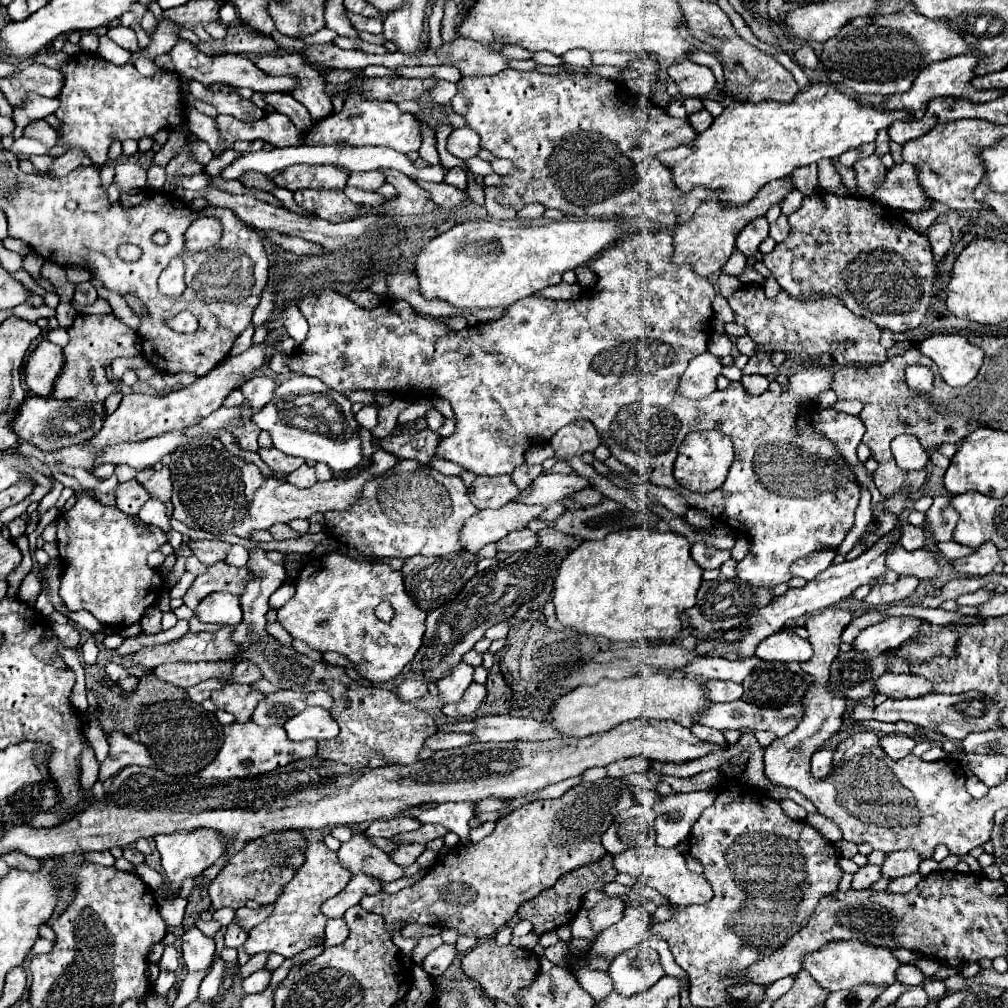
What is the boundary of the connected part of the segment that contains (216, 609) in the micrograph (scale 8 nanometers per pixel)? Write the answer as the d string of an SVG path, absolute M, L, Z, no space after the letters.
M213 592L201 600L195 610L195 616L203 624L239 624L241 622L241 604L239 596L229 592Z

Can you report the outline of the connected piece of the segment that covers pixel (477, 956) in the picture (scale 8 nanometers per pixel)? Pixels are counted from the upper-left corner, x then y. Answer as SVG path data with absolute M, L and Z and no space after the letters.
M493 938L481 940L471 952L465 954L465 958L461 960L461 970L467 978L475 980L477 984L481 984L485 996L489 998L497 998L507 1002L509 1006L515 1006L515 998L513 994L527 986L539 972L539 960L535 952L523 950L523 948L515 948L515 946L497 946Z

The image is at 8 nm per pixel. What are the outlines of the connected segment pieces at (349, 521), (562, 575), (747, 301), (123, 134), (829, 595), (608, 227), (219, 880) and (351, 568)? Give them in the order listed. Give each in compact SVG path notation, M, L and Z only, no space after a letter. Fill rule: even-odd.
M431 458L431 468L419 464L415 460L401 460L397 466L389 468L381 476L375 476L365 484L361 500L353 504L345 512L327 512L325 514L325 528L329 524L329 532L345 546L355 548L363 556L397 556L409 558L415 554L423 556L445 556L451 552L459 552L459 532L467 518L471 518L477 508L471 504L467 488L463 480L457 476L463 468L445 460L445 458Z
M637 526L613 532L603 540L585 540L559 566L553 590L557 620L583 634L605 636L609 640L673 640L681 630L681 612L695 604L695 594L701 586L701 572L703 570L689 554L689 540L675 532Z
M743 284L731 298L729 304L735 312L735 322L747 328L747 334L753 338L755 344L761 344L765 350L757 350L743 374L785 374L789 376L791 370L799 370L807 364L815 366L831 366L833 360L839 360L841 366L845 364L881 364L887 360L887 352L881 346L881 328L863 316L855 316L837 296L819 296L819 298L793 298L785 290L779 290L777 298L767 298L763 286L759 284ZM773 352L783 352L785 362L775 366L771 362Z
M87 52L67 56L61 72L65 82L57 94L61 106L55 116L69 124L61 124L61 140L65 148L85 150L95 166L103 166L107 162L107 150L113 140L151 138L159 130L175 130L187 120L183 114L185 102L179 74L173 70L157 68L153 76L141 76L133 62L115 66L99 54Z
M885 536L881 538L875 546L871 546L867 552L861 554L861 558L855 558L855 560L845 560L843 566L841 564L833 564L831 568L827 568L825 572L821 572L815 580L807 582L803 588L789 588L783 596L777 596L775 600L771 600L771 604L763 606L763 608L757 608L751 616L749 616L749 628L747 628L747 634L739 640L739 646L737 646L737 654L739 654L739 660L747 660L755 654L757 650L757 644L761 640L765 640L767 636L779 632L787 620L795 620L795 618L801 618L805 614L815 614L819 610L825 610L833 604L837 604L839 600L843 598L849 598L853 594L853 590L861 584L881 584L881 580L877 580L887 568L885 568L885 548L889 548L889 544L895 544L897 540L893 536Z
M585 220L585 222L551 222L545 226L521 226L509 228L501 222L461 222L449 232L435 236L415 260L415 276L425 300L443 300L455 308L507 308L509 304L531 296L547 286L559 284L563 272L575 270L587 264L601 250L613 244L621 234L621 226L615 220Z
M283 830L271 832L267 836L259 836L255 840L247 840L243 850L239 850L229 864L221 870L221 874L209 884L209 896L215 910L219 908L241 908L247 900L257 900L259 904L271 904L279 898L283 888L293 880L295 870L305 862L307 838L303 832Z
M341 554L321 556L319 564L305 564L305 568L299 572L295 588L297 588L297 594L277 614L277 620L281 622L281 626L293 638L307 642L319 652L333 650L343 654L355 664L355 670L369 682L379 684L399 676L401 670L415 658L417 650L423 644L427 614L419 606L415 606L415 602L407 596L403 588L401 572L395 572L385 564L363 564ZM383 600L389 602L395 610L391 622L381 622L373 612L375 606Z

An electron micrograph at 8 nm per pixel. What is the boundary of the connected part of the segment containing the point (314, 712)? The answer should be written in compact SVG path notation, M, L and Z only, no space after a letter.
M313 706L291 718L285 724L285 732L293 742L307 740L307 738L323 740L323 738L335 738L339 734L339 726L327 710Z

